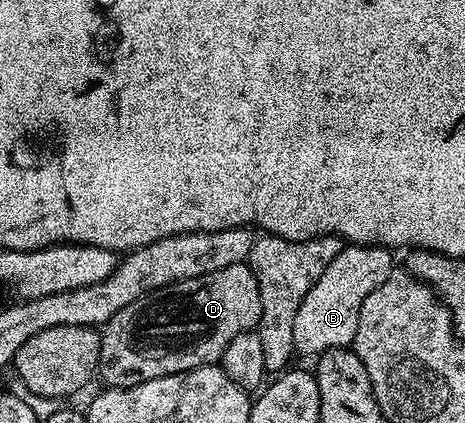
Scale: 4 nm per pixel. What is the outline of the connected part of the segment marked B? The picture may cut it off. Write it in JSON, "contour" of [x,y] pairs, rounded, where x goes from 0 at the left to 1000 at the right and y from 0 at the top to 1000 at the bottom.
{"contour":[[[753,577],[705,619],[705,638],[680,657],[671,686],[654,695],[645,733],[637,733],[637,764],[628,771],[632,830],[643,844],[682,846],[716,823],[751,825],[766,799],[766,761],[774,761],[774,723],[783,704],[809,686],[849,641],[849,598],[811,577]]]}

